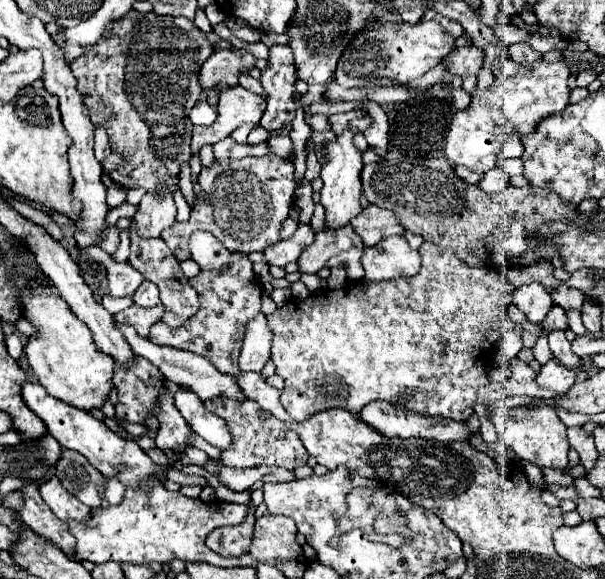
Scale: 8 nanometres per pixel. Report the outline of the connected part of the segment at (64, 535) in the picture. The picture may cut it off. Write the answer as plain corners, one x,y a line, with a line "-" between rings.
35,484
25,486
23,490
23,510
21,510
21,520
39,536
47,538
49,542
53,542
61,552
65,552
65,556
69,556
71,560
75,560
75,536
69,532
69,526
61,520
57,520
57,516
53,516
51,508
45,504
45,500
41,498
39,490

